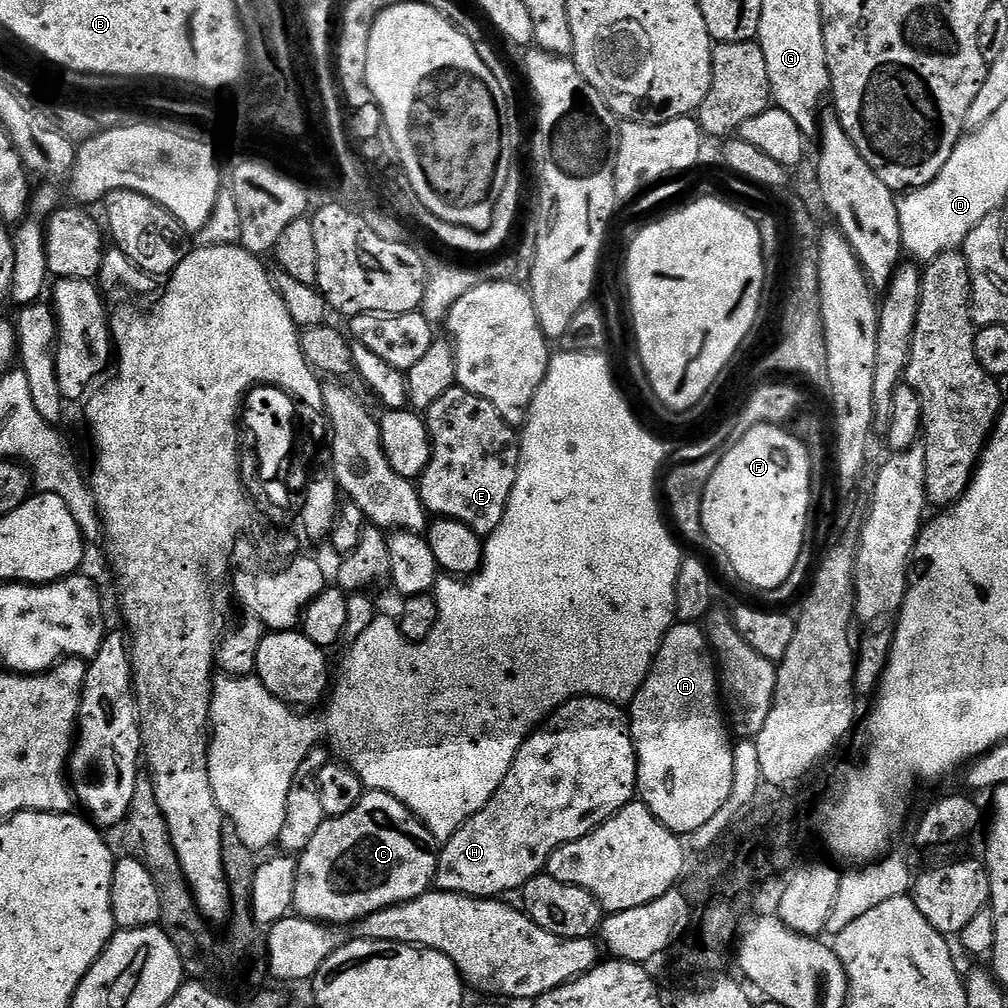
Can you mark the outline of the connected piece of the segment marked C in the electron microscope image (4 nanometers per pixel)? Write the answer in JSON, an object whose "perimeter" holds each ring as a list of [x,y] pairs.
{"perimeter":[[[365,791],[362,802],[358,802],[358,806],[354,806],[354,810],[350,810],[350,814],[325,818],[322,826],[318,826],[318,834],[314,834],[310,846],[306,846],[306,850],[299,853],[296,865],[296,885],[294,886],[295,911],[306,917],[307,920],[319,920],[321,924],[327,926],[351,926],[357,921],[365,920],[367,916],[378,910],[389,908],[395,904],[405,904],[414,898],[418,898],[423,892],[429,891],[436,879],[436,867],[439,861],[437,841],[433,840],[428,827],[401,800],[385,792]]]}

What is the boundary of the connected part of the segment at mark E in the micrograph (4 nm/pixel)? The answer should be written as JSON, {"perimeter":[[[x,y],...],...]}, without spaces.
{"perimeter":[[[454,386],[434,402],[434,406],[426,409],[428,436],[432,439],[432,461],[418,481],[420,501],[424,509],[433,517],[445,520],[457,520],[470,530],[474,530],[481,538],[487,538],[502,522],[506,514],[506,506],[510,502],[510,494],[514,490],[514,482],[520,469],[520,436],[517,429],[486,402],[486,398],[478,398],[478,394],[470,394],[470,390]]]}

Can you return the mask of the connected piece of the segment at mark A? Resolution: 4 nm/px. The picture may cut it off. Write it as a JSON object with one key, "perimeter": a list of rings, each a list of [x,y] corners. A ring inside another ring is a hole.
{"perimeter":[[[673,623],[664,636],[646,682],[632,699],[630,723],[636,744],[638,796],[658,822],[677,834],[695,834],[710,818],[723,812],[734,790],[734,740],[722,711],[718,668],[705,629],[699,623]]]}

